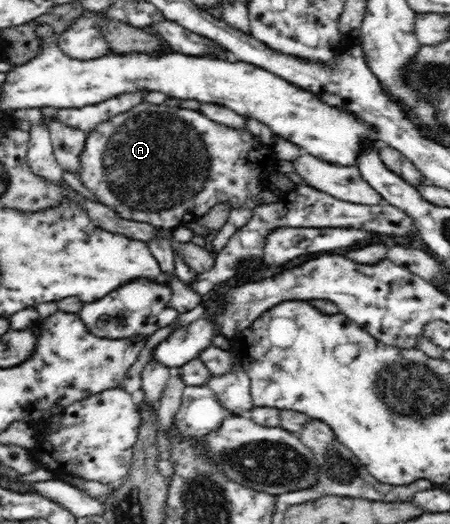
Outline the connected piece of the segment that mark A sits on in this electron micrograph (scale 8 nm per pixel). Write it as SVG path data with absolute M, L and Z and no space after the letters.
M141 102L139 105L133 107L133 109L129 109L125 113L119 113L119 115L111 117L111 119L107 119L107 121L101 121L97 127L93 127L87 133L85 145L83 145L83 149L81 149L79 155L80 168L76 172L77 177L81 184L92 193L95 201L108 205L119 214L119 217L125 220L143 222L170 231L173 231L176 227L186 226L188 223L195 222L201 219L201 217L205 217L217 204L229 205L230 211L245 208L245 210L251 210L251 213L255 208L266 206L269 203L262 201L262 193L268 188L270 183L269 175L273 171L277 171L276 166L278 165L278 160L270 156L262 141L247 129L237 129L236 127L217 123L207 118L207 116L198 110L181 108L180 106L171 107L166 104L155 105L147 102Z

